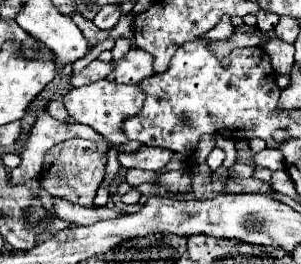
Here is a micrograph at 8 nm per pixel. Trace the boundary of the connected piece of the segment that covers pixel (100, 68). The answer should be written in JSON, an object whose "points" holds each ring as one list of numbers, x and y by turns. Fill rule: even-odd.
{"points":[[94,60,90,62,82,72,74,74,70,84,72,86,82,86,82,84,92,84,94,80,106,78,110,74,110,70,114,68,114,62,102,62,102,60]]}

